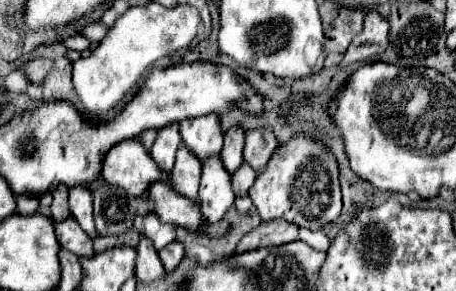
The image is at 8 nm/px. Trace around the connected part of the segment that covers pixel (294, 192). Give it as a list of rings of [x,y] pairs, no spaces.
[[[295,137],[275,149],[265,171],[259,173],[251,185],[249,197],[257,207],[261,221],[285,219],[297,227],[319,231],[325,225],[335,223],[341,213],[337,161],[327,149],[323,149],[321,143],[305,137]]]

